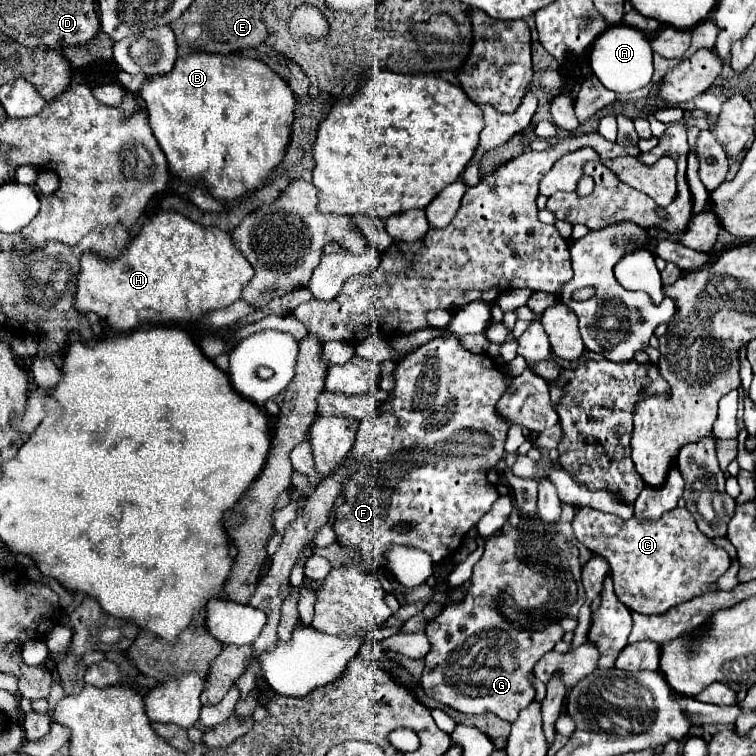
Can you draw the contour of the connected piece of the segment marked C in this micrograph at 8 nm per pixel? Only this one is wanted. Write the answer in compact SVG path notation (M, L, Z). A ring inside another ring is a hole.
M577 508L575 518L571 522L575 538L585 544L591 552L603 556L611 566L611 578L615 582L617 598L629 608L639 614L663 614L665 610L687 602L699 596L709 584L713 584L719 576L723 576L729 568L729 554L721 552L695 524L691 512L687 508L673 508L657 522L647 522L645 518L629 518L623 520L617 514L603 514L601 510Z

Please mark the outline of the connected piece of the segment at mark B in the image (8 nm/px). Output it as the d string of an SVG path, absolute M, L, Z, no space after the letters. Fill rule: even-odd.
M189 54L177 58L169 74L147 78L139 96L145 102L149 126L167 156L171 174L181 180L203 182L209 194L219 200L235 200L257 188L285 156L291 136L295 96L291 88L261 60L235 54Z

